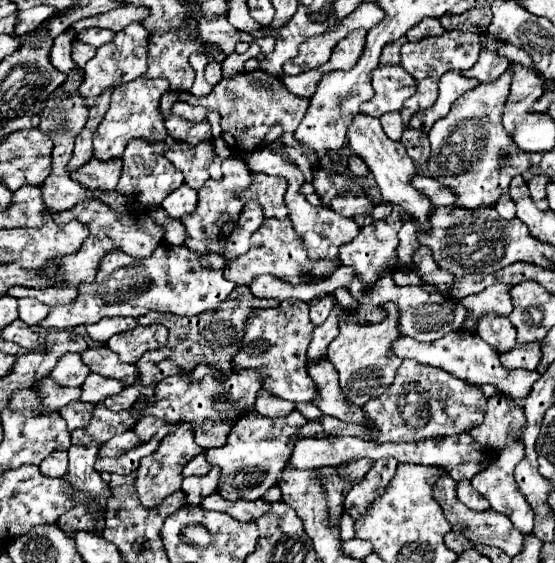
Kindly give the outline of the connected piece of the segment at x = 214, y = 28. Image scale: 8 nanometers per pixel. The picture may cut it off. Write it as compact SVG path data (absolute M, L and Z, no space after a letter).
M216 16L216 20L200 20L200 38L220 46L224 54L232 54L238 42L254 42L252 36L236 30L224 16Z

